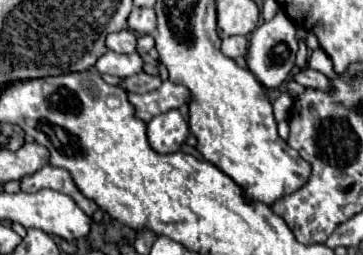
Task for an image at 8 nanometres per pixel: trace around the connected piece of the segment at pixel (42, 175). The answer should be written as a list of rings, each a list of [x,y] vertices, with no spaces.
[[[43,166],[41,170],[37,170],[33,176],[27,176],[21,180],[21,188],[25,192],[39,192],[41,188],[51,188],[57,192],[63,192],[67,196],[71,196],[77,206],[91,216],[97,210],[97,204],[89,198],[85,198],[81,194],[81,190],[73,184],[73,178],[69,176],[69,172],[65,172],[63,168],[55,168],[55,166]]]

